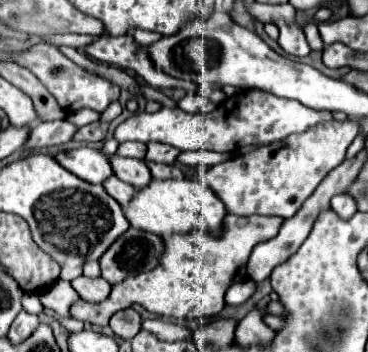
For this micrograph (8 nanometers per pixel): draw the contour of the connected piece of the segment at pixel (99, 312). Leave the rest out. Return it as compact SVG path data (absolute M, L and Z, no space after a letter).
M225 215L221 235L211 235L199 229L167 235L163 237L163 253L155 269L127 277L121 283L113 285L109 297L101 303L89 303L83 299L75 301L69 313L73 319L99 327L109 325L109 317L113 317L117 311L129 309L131 305L141 305L155 315L173 319L215 317L225 307L225 291L233 283L247 279L247 261L253 247L273 239L281 223L283 219L273 215Z

